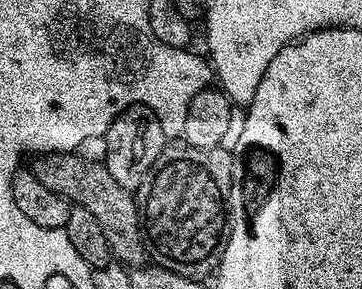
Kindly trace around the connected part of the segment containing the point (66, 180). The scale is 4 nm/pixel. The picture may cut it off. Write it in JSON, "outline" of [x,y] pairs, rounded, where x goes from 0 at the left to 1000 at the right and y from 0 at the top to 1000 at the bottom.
{"outline":[[[135,529],[94,547],[91,595],[157,678],[193,699],[199,713],[240,723],[246,744],[268,754],[279,799],[290,799],[296,851],[307,858],[309,893],[351,924],[384,924],[409,900],[401,824],[390,789],[390,740],[365,657],[334,647],[312,606],[301,606],[282,554],[249,557],[204,529]]]}

